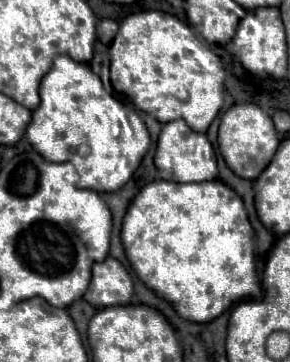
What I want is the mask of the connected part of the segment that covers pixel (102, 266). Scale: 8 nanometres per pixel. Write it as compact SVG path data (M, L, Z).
M107 256L103 262L93 264L93 278L89 290L83 296L89 304L93 306L129 304L131 296L133 296L133 280L117 258Z

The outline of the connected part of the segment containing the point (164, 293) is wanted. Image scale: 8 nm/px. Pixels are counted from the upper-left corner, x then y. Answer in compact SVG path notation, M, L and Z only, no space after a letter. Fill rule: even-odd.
M157 180L147 184L131 202L121 230L123 248L147 288L173 304L177 314L191 322L211 322L241 300L261 300L261 284L255 274L255 238L243 200L221 180L203 184L179 184Z

